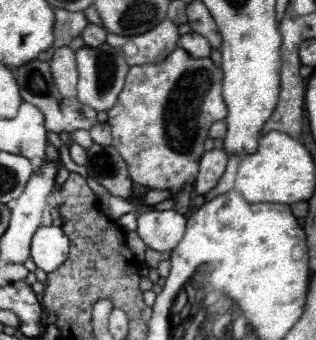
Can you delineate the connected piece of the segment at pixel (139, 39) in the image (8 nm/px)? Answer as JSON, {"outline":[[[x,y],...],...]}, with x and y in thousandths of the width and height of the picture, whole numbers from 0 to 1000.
{"outline":[[[516,59],[497,82],[446,106],[370,106],[339,100],[339,129],[370,141],[408,194],[427,188],[503,188],[516,182],[566,124],[566,82],[541,59]]]}

